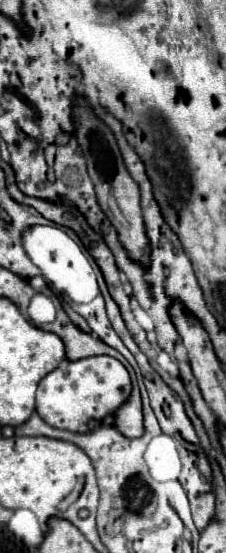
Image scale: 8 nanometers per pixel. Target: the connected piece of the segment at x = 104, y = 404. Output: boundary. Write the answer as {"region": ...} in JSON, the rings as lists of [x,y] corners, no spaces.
{"region":[[[95,355],[79,361],[65,359],[45,375],[37,387],[37,413],[51,427],[65,431],[91,431],[95,423],[113,415],[131,395],[131,377],[121,361],[109,355]]]}

